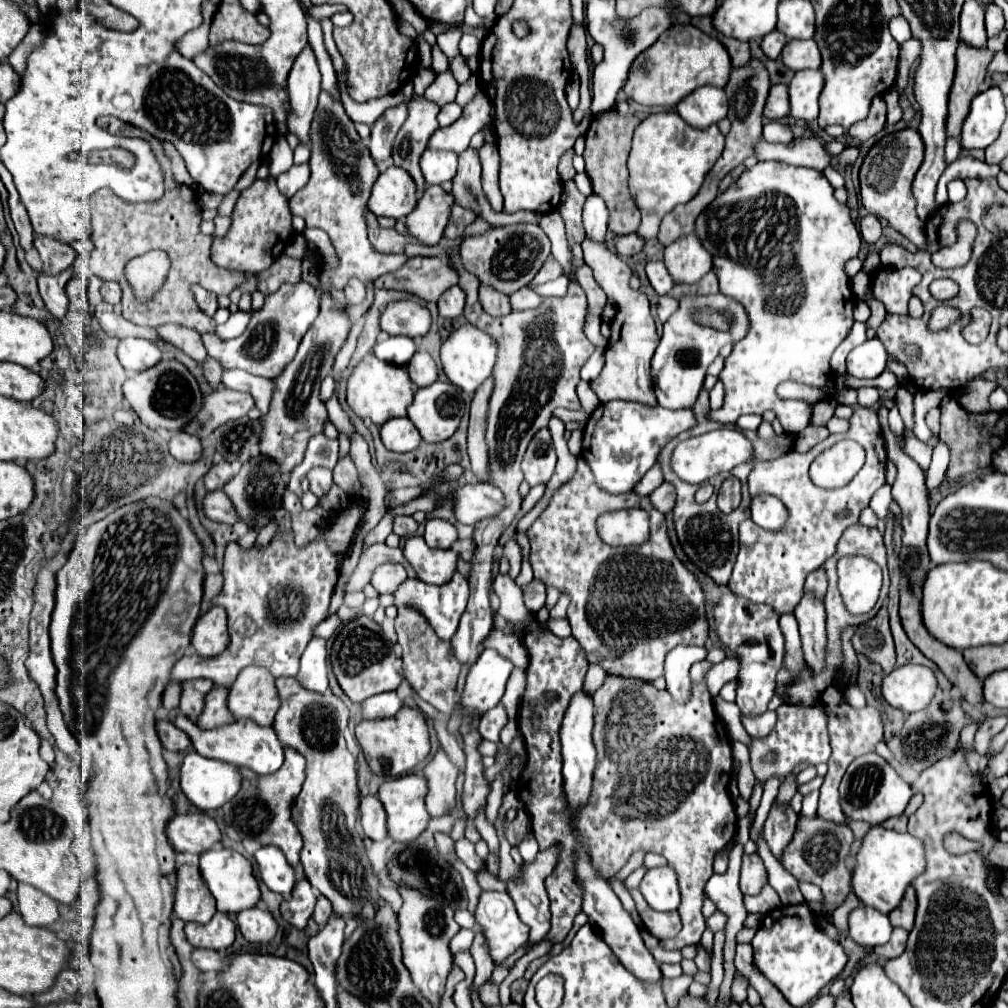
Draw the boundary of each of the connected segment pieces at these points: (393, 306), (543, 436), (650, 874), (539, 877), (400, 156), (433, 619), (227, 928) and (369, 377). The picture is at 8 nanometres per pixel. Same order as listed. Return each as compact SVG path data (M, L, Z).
M393 301L381 315L381 329L389 335L423 337L431 327L431 313L417 301Z
M539 429L535 437L531 439L527 453L523 457L523 463L521 463L525 481L531 487L539 483L547 483L555 471L555 463L557 463L557 453L553 447L553 439L549 431Z
M669 865L649 869L639 885L639 891L657 911L673 911L681 903L677 873Z
M541 851L533 863L522 865L522 878L507 882L507 893L515 903L519 919L529 925L531 943L539 943L549 931L549 899L545 877L557 863L557 851Z
M417 97L409 101L409 117L397 133L393 147L393 161L397 167L403 167L415 181L417 191L423 193L425 179L419 169L419 159L429 143L429 137L439 129L437 123L439 107L435 103L425 101L425 97Z
M455 571L453 579L445 585L429 585L419 579L405 579L405 583L401 583L397 587L393 597L395 597L395 607L411 607L411 609L419 611L427 619L427 623L433 627L433 631L437 633L437 637L441 641L451 641L451 637L457 631L459 619L465 611L465 605L467 605L469 587L465 583L465 577L459 571Z
M215 913L213 919L205 925L199 923L185 925L185 935L193 947L215 951L225 951L227 947L231 947L235 941L235 931L237 931L235 923L225 913Z
M369 353L351 373L347 381L347 403L349 407L365 421L365 423L375 423L383 425L391 417L403 417L407 415L407 407L413 401L415 395L415 385L407 371L399 365L385 363L377 359L373 353Z

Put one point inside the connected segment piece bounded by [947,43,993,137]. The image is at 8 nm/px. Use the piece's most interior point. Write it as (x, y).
(971, 69)

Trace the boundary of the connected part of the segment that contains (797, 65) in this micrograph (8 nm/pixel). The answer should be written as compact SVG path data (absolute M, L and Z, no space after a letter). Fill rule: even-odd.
M813 39L807 41L789 41L785 45L785 51L781 53L783 63L793 69L819 69L821 67L821 55L817 49L817 43Z

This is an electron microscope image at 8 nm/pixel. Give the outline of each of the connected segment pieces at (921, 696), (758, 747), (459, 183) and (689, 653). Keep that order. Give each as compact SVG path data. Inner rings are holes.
M925 665L895 667L883 677L881 693L885 701L905 713L925 709L937 691L937 679Z
M781 705L777 709L777 723L773 731L767 737L751 737L749 745L749 755L751 755L751 769L757 777L757 781L765 783L771 777L785 779L797 765L807 763L809 767L815 767L819 763L827 763L831 757L831 747L829 747L829 735L825 727L825 715L813 707L789 707ZM765 753L777 753L777 761L773 763L771 769L765 769L765 763L761 761Z
M473 149L459 153L459 169L453 177L451 195L457 205L473 211L487 223L499 223L499 213L495 213L481 187L481 165L479 155Z
M677 645L667 653L663 677L667 679L667 691L677 701L689 699L689 691L691 691L689 667L697 661L703 661L705 655L707 655L707 649L695 647L695 645Z

